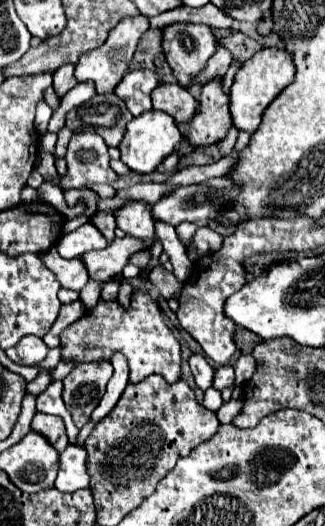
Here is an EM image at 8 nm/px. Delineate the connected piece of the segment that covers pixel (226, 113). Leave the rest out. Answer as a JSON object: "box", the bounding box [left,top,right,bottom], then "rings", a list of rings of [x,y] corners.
{"box":[186,78,232,146],"rings":[[[214,78],[202,88],[200,110],[190,120],[186,138],[194,146],[208,146],[226,138],[230,128],[232,128],[230,96],[222,90],[222,78]]]}

